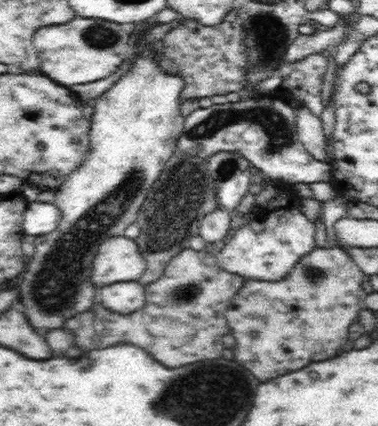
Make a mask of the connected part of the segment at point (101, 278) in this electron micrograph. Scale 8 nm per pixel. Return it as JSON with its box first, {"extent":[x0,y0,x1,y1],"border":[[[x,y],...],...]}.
{"extent":[89,235,147,290],"border":[[[124,235],[104,240],[92,253],[89,280],[96,290],[115,282],[136,281],[147,267],[135,239]]]}

